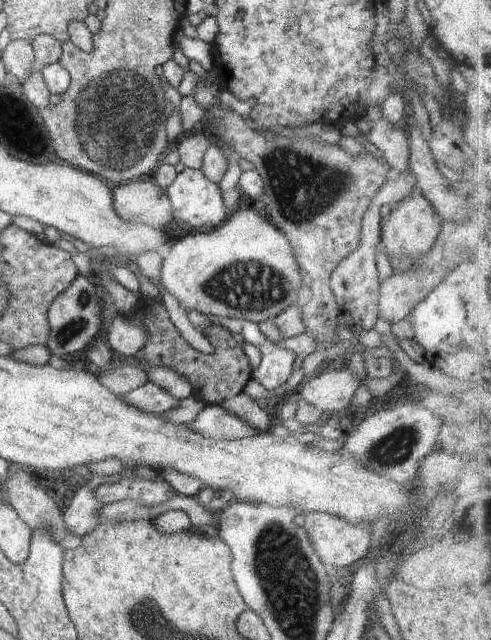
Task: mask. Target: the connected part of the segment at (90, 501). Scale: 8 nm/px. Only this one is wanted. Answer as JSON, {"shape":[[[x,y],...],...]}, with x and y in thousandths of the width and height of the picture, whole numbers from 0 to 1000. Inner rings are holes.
{"shape":[[[169,756],[159,770],[147,775],[138,795],[128,803],[130,823],[138,834],[171,839],[196,822],[198,806],[193,802],[208,792],[206,786],[191,778],[191,772]]]}

